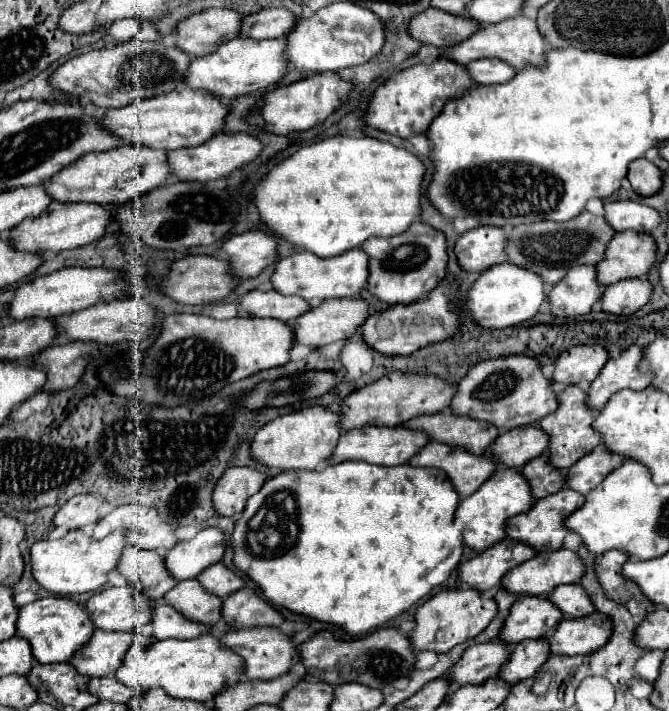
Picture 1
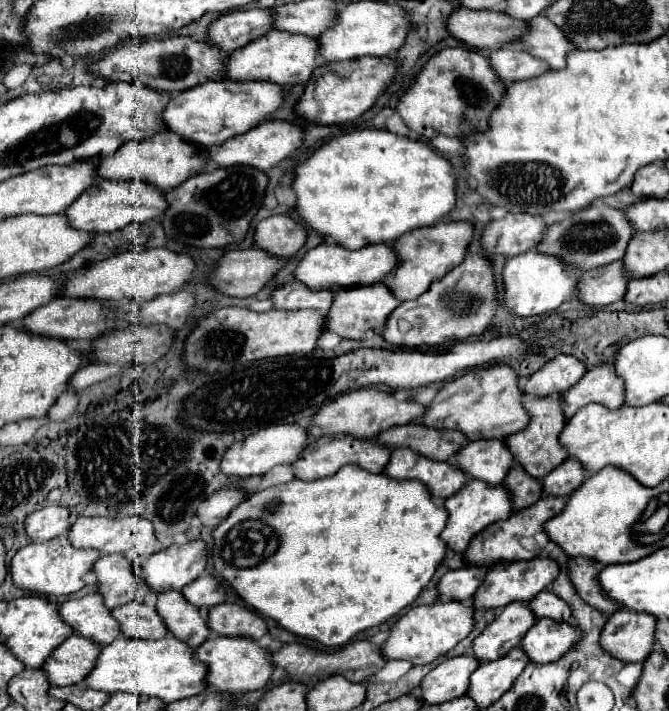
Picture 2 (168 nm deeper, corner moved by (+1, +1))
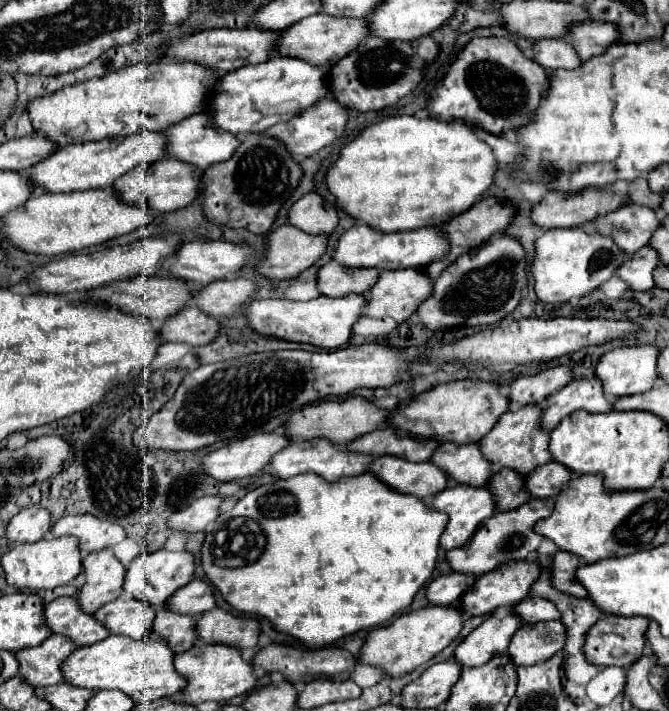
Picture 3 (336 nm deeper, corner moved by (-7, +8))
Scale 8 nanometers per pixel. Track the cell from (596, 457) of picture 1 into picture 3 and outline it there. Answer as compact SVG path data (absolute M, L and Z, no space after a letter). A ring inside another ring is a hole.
M549 462L539 466L537 472L531 472L525 478L525 484L531 492L531 498L555 498L569 484L571 476L571 470L563 468L563 464Z

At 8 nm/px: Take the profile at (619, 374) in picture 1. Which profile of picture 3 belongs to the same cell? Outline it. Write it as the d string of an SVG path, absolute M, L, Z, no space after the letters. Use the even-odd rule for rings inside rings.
M597 376L571 380L565 388L551 394L543 410L543 428L553 430L565 416L575 410L587 412L611 412L613 400L603 392L603 384Z

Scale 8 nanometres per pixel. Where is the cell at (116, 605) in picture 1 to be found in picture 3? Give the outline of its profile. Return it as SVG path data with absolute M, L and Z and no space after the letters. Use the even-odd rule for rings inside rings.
M63 596L45 606L45 618L55 634L65 634L79 646L105 640L111 632L93 614L85 612L73 596Z

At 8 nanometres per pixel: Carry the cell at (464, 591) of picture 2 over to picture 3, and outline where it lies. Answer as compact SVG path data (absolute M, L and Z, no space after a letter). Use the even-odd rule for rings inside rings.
M451 572L435 578L427 588L427 598L439 606L449 606L457 602L473 584L477 576L475 574L461 574Z

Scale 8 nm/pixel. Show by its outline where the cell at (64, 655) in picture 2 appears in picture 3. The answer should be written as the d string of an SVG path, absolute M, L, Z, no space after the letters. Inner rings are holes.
M49 636L43 644L35 648L19 650L19 666L21 676L31 686L51 686L63 680L63 660L71 656L79 646L67 636Z

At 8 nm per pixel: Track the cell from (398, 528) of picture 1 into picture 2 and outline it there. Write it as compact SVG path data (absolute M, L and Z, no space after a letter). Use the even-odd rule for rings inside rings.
M341 467L327 479L293 479L283 485L267 487L239 503L213 531L211 559L215 573L233 587L243 605L275 619L297 637L317 641L325 647L341 647L357 633L387 621L417 599L445 557L445 543L439 537L445 523L447 511L433 503L423 483L397 483L383 473L371 475L359 467ZM249 519L269 525L277 545L271 557L247 569L237 569L221 559L221 547L227 531Z

